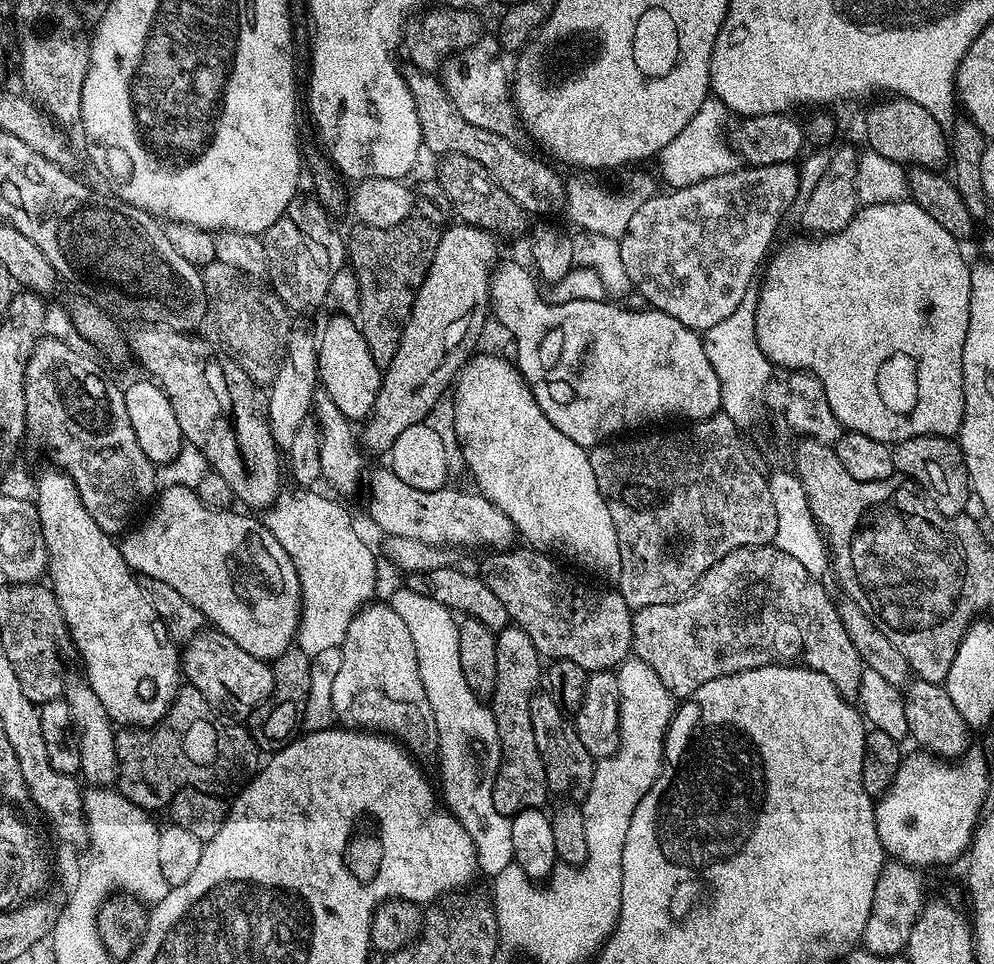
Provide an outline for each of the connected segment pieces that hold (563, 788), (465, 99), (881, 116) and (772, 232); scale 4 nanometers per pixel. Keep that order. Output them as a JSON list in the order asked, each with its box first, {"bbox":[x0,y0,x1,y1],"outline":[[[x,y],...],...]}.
[{"bbox":[530,690,594,802],"outline":[[[540,690],[530,702],[530,726],[534,726],[534,742],[538,742],[538,754],[546,770],[546,782],[553,793],[572,802],[583,801],[590,790],[594,758],[587,752],[558,700],[547,690]]]},{"bbox":[442,39,518,137],"outline":[[[477,39],[471,48],[463,49],[458,58],[448,58],[442,64],[442,87],[448,100],[470,122],[470,126],[482,126],[499,136],[511,137],[512,131],[518,128],[516,106],[510,99],[509,77],[500,76],[500,68],[492,64],[502,49],[495,39]]]},{"bbox":[864,98,950,169],"outline":[[[890,98],[885,104],[876,104],[864,120],[864,132],[868,135],[867,147],[873,152],[890,158],[905,166],[918,168],[943,169],[944,159],[950,156],[950,140],[946,128],[939,124],[937,113],[928,112],[918,102],[903,98]]]},{"bbox":[619,163,799,330],"outline":[[[795,163],[740,166],[735,172],[650,197],[634,212],[629,228],[619,239],[629,285],[637,288],[655,311],[670,314],[682,326],[705,330],[717,325],[733,313],[746,290],[753,287],[773,247],[772,239],[781,230],[787,208],[798,192],[799,172]]]}]

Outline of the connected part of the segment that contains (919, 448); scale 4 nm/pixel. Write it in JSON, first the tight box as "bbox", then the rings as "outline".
{"bbox":[892,434,970,516],"outline":[[[915,434],[905,435],[892,448],[892,457],[896,472],[901,477],[907,478],[921,489],[928,497],[931,504],[944,516],[958,516],[965,511],[964,508],[970,501],[970,485],[968,482],[968,471],[964,465],[964,455],[960,453],[959,443],[955,439],[947,436],[917,436]]]}

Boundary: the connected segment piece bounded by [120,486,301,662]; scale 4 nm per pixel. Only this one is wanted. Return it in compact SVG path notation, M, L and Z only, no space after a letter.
M168 486L163 492L164 489L155 501L152 517L123 537L120 553L124 561L141 577L168 582L198 608L215 631L229 636L246 654L265 662L277 660L287 648L293 647L300 627L300 584L291 558L283 549L269 543L257 518L252 517L255 515L239 516L236 510L208 508L190 488Z

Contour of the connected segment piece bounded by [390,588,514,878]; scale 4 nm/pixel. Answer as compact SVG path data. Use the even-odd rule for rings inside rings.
M400 588L393 594L390 599L390 606L394 610L394 614L398 614L398 618L402 618L402 622L406 624L406 630L410 630L410 638L414 642L414 654L418 658L418 674L422 678L422 686L426 686L426 698L430 698L430 710L434 710L434 718L436 719L436 733L440 739L438 749L438 761L440 760L440 780L444 783L444 796L442 792L442 800L449 812L455 816L464 828L466 834L470 836L470 842L474 844L476 851L476 866L481 873L485 872L488 878L494 878L498 874L502 874L502 870L506 870L508 864L513 863L512 855L512 839L510 838L510 830L512 829L512 821L509 817L498 814L498 810L494 810L494 798L492 791L494 790L494 778L496 771L500 765L500 743L498 742L498 734L494 726L494 714L491 707L481 697L474 694L474 690L470 690L470 686L466 686L466 674L462 674L462 662L458 662L458 620L451 608L442 606L433 596L429 596L427 591L420 590L415 592L412 588Z

